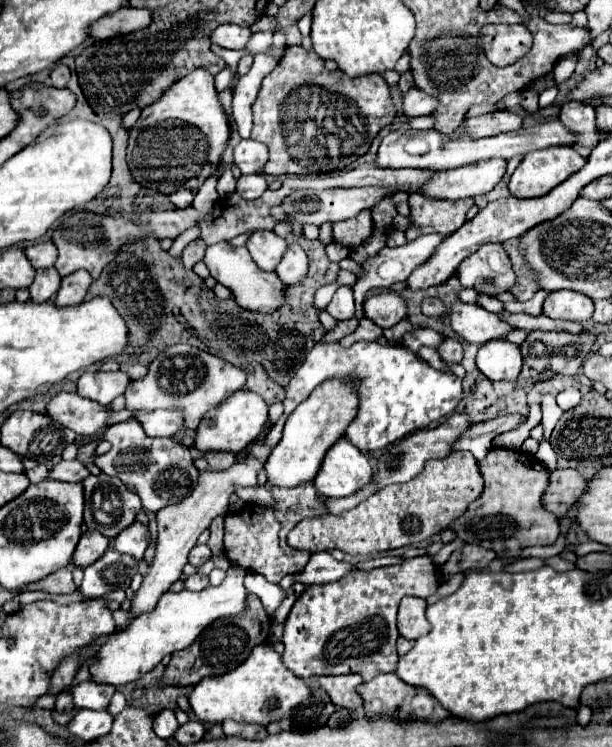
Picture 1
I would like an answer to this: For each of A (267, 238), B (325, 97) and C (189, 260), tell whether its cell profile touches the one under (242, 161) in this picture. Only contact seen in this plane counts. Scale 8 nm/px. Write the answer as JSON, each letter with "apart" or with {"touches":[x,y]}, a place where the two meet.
{"A":"apart","B":{"touches":[266,146]},"C":"apart"}

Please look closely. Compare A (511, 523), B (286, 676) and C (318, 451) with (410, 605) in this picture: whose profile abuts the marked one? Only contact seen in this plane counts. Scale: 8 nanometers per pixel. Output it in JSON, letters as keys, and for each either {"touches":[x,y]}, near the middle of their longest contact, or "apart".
{"A":"apart","B":"apart","C":"apart"}

